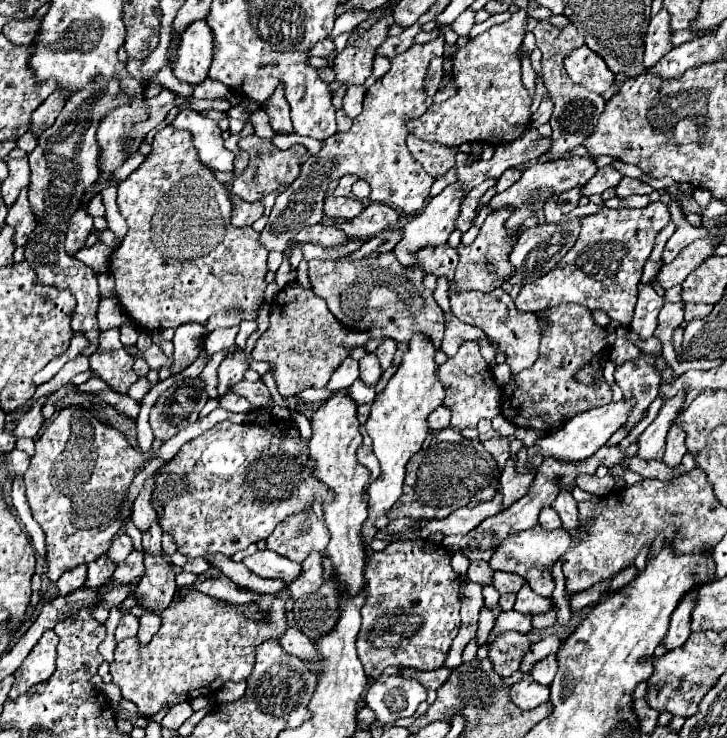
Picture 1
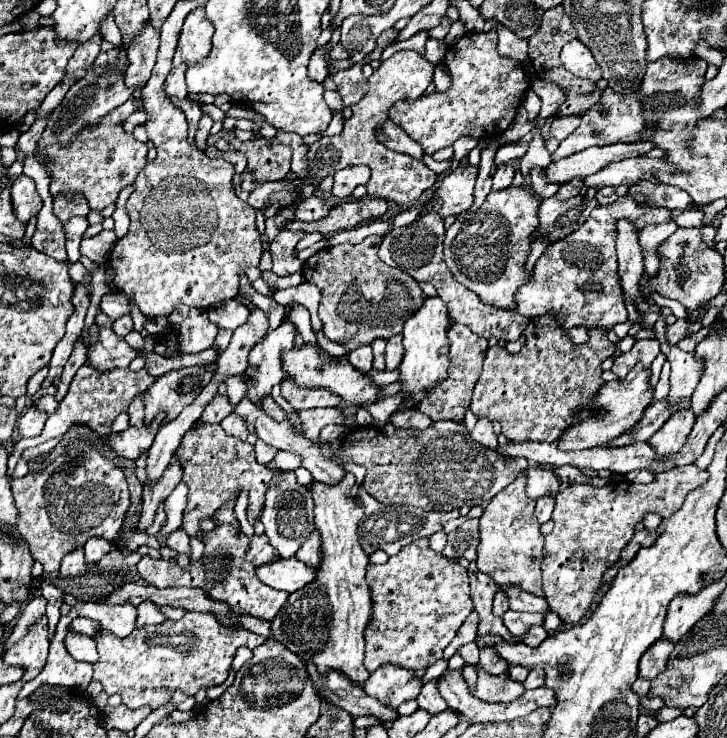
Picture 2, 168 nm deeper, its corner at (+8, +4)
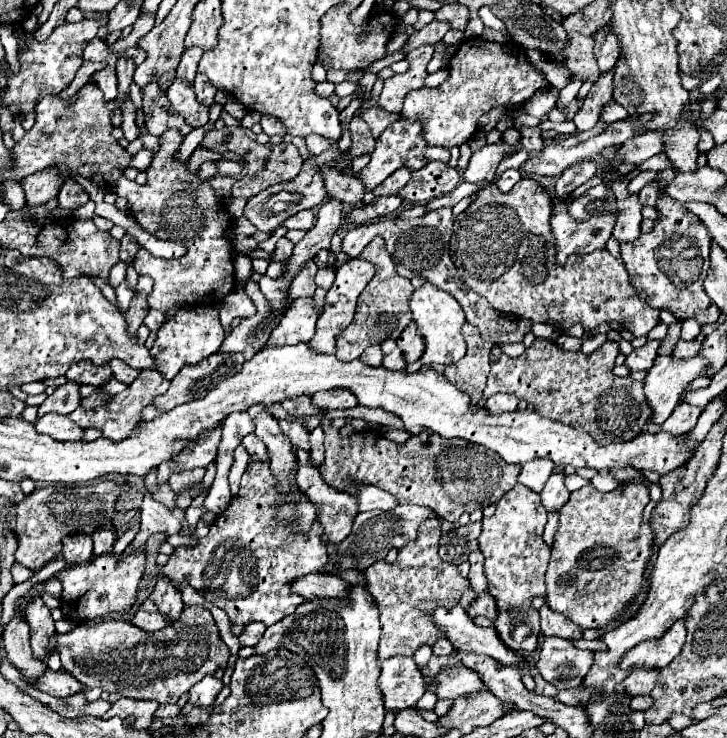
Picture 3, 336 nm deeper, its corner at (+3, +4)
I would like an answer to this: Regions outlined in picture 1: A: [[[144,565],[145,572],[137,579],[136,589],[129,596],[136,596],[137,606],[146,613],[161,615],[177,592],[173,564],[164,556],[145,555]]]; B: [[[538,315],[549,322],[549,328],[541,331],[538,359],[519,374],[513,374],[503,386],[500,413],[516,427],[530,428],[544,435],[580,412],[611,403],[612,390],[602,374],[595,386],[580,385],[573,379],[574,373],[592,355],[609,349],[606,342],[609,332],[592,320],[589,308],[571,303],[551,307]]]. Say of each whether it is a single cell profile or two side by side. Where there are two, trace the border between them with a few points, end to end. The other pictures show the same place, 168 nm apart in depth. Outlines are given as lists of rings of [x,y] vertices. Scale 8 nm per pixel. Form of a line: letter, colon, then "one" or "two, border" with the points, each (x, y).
A: one
B: one

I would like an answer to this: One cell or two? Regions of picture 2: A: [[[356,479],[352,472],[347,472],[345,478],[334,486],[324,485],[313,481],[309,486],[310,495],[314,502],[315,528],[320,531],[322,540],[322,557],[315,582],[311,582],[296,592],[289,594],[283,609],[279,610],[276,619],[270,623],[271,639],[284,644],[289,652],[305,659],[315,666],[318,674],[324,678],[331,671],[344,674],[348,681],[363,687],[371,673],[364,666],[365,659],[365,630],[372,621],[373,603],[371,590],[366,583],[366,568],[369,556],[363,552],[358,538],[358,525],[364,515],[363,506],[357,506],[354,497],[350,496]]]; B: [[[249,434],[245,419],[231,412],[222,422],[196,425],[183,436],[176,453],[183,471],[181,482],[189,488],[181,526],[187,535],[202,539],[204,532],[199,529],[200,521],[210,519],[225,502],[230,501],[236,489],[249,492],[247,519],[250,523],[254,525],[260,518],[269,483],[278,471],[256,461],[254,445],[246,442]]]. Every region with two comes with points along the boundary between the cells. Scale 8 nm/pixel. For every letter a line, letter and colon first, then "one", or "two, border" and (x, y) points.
A: one
B: two, border (219, 422), (219, 425), (228, 434), (245, 441)

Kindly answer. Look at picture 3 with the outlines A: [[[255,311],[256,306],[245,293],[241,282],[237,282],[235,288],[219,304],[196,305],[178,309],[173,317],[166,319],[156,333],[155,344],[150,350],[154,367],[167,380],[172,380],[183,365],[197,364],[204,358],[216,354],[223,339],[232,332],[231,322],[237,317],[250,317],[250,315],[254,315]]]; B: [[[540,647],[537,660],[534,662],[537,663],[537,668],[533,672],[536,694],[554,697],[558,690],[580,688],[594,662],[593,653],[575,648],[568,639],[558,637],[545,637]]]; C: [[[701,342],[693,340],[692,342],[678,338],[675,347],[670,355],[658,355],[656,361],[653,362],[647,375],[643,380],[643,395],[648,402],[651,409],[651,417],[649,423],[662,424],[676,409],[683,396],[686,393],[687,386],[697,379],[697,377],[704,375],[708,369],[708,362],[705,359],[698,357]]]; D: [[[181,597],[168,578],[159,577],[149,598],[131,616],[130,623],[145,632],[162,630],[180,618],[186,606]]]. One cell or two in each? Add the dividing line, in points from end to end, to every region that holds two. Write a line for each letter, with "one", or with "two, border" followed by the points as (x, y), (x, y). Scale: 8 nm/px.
A: two, border (218, 304), (219, 323), (226, 334)
B: two, border (535, 672), (537, 671), (558, 689)
C: two, border (697, 355), (687, 358), (669, 357)
D: two, border (149, 597), (157, 610), (170, 622)

